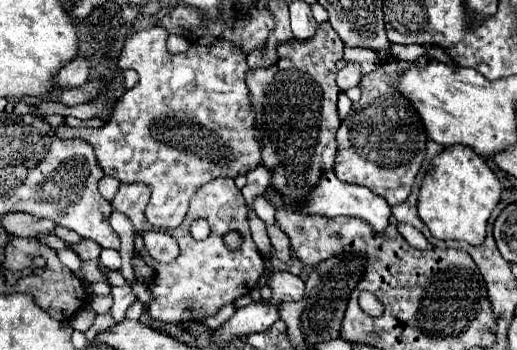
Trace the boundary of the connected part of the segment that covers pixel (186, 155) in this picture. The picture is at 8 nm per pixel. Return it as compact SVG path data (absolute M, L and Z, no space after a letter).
M127 25L127 37L125 37L125 47L123 47L123 53L119 57L119 67L121 69L135 69L139 73L139 85L135 89L129 89L119 101L117 105L113 107L109 119L105 121L103 127L99 129L89 129L89 127L79 127L79 129L73 129L69 125L61 125L55 129L57 137L61 139L85 139L87 143L91 143L91 147L95 149L95 155L97 155L97 161L99 161L99 167L105 171L105 175L109 177L115 177L119 179L121 183L145 183L151 187L151 201L145 209L145 217L147 221L153 225L153 227L159 227L159 229L175 229L185 213L187 213L187 205L195 193L195 189L199 189L201 185L205 185L207 181L215 179L215 177L231 177L235 179L237 175L247 175L247 171L255 169L261 165L261 133L255 129L255 111L253 111L253 105L251 105L251 97L249 97L249 89L247 89L247 83L245 83L245 77L249 73L249 65L243 57L243 53L239 51L239 47L233 47L229 41L217 41L215 45L191 45L185 53L179 53L179 55L169 55L167 49L165 49L165 43L167 43L167 31L163 27L151 27L151 29L143 29L143 31L135 31L133 25Z

